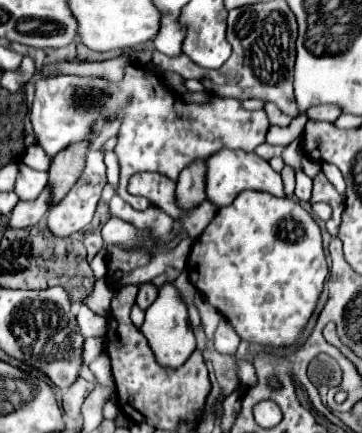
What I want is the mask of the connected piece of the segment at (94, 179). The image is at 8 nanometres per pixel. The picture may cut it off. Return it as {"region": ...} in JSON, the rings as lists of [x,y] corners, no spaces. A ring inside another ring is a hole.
{"region":[[[95,149],[95,151],[89,151],[87,155],[87,161],[85,161],[85,171],[83,175],[79,177],[79,181],[75,183],[75,187],[67,193],[65,199],[61,199],[55,207],[49,209],[47,213],[47,225],[51,229],[53,235],[57,237],[71,237],[73,233],[81,231],[85,225],[91,223],[93,219],[93,213],[95,213],[95,207],[101,199],[101,191],[103,187],[107,185],[107,167],[103,163],[103,151],[101,149]]]}

